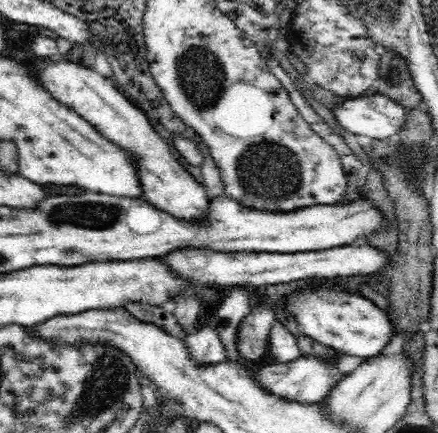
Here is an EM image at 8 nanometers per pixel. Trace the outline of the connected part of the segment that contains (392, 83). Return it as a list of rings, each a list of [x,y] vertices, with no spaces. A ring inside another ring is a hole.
[[[380,49],[380,60],[378,66],[378,78],[381,79],[377,94],[387,95],[393,101],[403,105],[403,107],[413,109],[422,105],[421,93],[414,85],[413,76],[409,73],[409,65],[405,58],[389,49]]]

